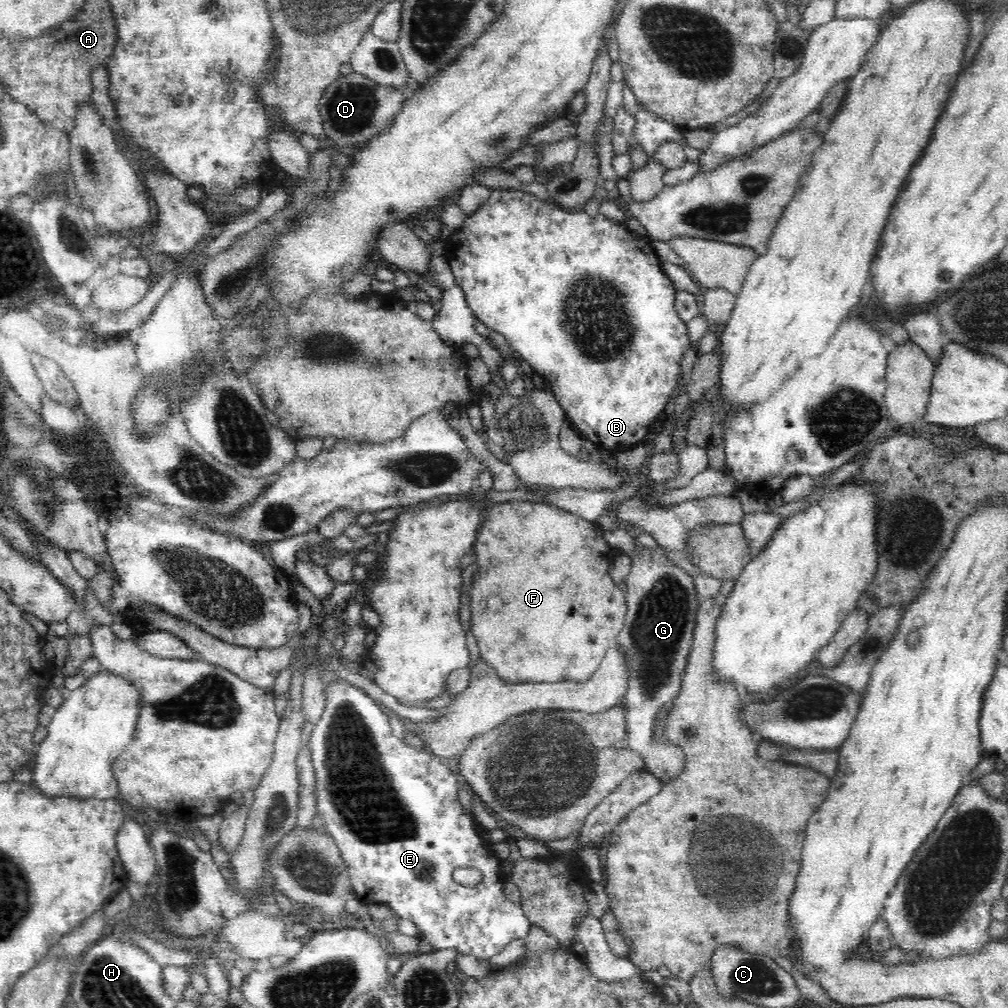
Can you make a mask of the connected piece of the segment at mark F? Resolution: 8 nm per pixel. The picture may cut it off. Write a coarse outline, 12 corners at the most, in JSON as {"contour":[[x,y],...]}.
{"contour":[[490,505],[471,632],[498,675],[583,681],[626,598],[594,522]]}

